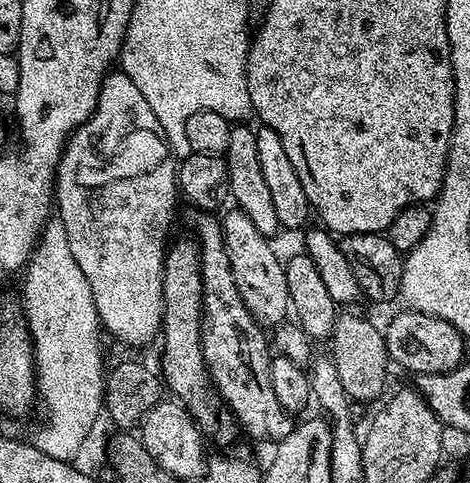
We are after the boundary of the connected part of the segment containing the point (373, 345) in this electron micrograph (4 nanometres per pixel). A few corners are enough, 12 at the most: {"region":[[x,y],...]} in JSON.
{"region":[[344,309],[330,357],[349,400],[385,394],[384,333]]}

